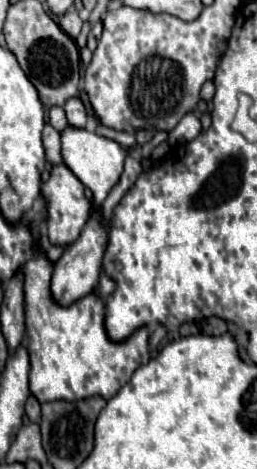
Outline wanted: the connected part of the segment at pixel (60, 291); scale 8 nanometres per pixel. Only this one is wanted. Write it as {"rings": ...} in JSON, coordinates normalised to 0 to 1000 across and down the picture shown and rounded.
{"rings":[[[374,452],[327,482],[304,512],[288,520],[272,520],[249,533],[249,542],[233,546],[233,554],[210,563],[210,580],[202,580],[202,597],[195,597],[195,627],[202,627],[210,644],[226,644],[233,652],[272,652],[304,635],[327,635],[335,627],[350,627],[366,618],[381,588],[397,584],[397,542],[412,529],[412,512],[420,512],[420,482],[397,473],[389,452]]]}

